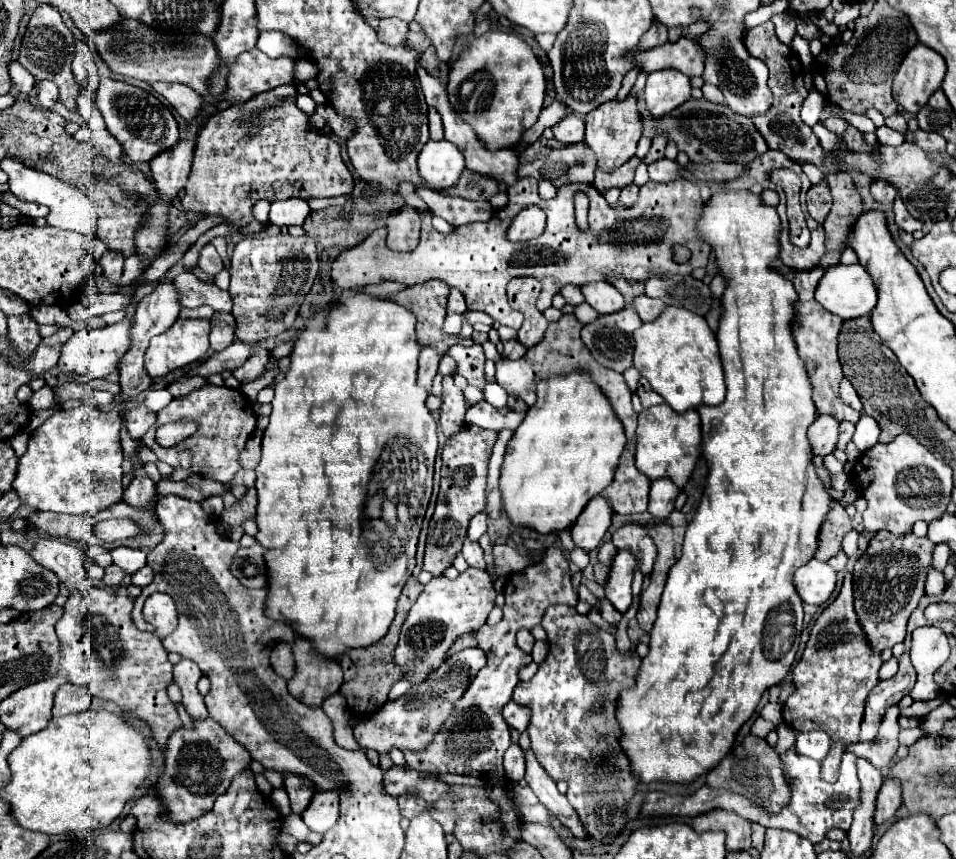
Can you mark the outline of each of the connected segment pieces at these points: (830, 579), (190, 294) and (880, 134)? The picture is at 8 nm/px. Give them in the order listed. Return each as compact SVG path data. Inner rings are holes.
M812 559L796 569L794 587L804 603L822 605L836 587L836 571L828 563Z
M183 272L173 280L178 291L178 301L182 307L200 307L210 305L214 311L232 311L232 299L229 290L222 290L214 283L200 280L192 272Z
M878 127L876 137L878 137L878 143L882 143L882 145L900 145L900 143L904 143L904 135L898 133L898 131L892 131L888 127Z

